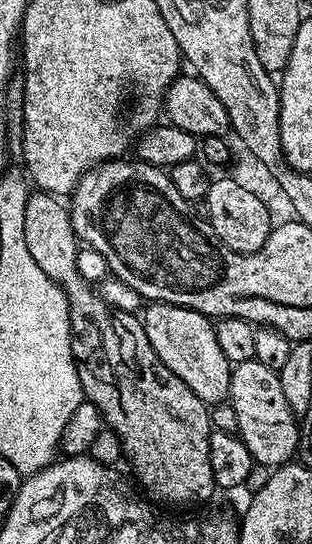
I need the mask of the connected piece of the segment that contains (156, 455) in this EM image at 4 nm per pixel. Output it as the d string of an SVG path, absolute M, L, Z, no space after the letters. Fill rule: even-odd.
M30 191L27 210L23 210L23 236L27 238L27 250L31 258L35 258L39 270L43 270L43 274L47 274L47 278L51 278L65 292L69 303L72 356L82 395L100 410L106 427L112 429L123 443L126 461L129 460L138 480L152 494L154 501L173 506L205 502L217 490L210 460L210 434L213 429L209 406L161 362L149 344L142 321L134 314L109 305L100 291L79 274L79 241L71 226L69 208L61 203L52 192Z

